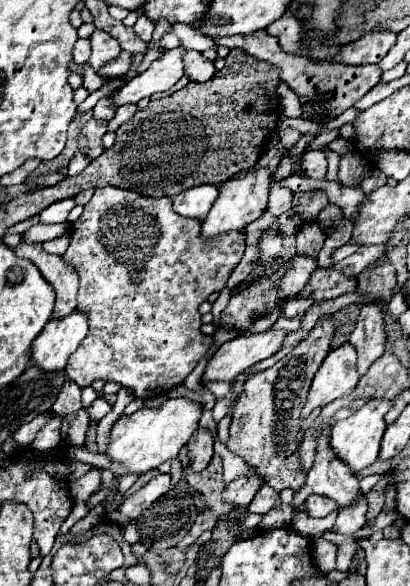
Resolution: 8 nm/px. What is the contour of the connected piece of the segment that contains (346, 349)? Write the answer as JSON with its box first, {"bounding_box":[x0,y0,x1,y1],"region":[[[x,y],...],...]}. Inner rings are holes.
{"bounding_box":[301,341,359,429],"region":[[[347,341],[341,347],[329,351],[323,365],[313,377],[313,385],[307,395],[307,403],[303,407],[301,415],[301,429],[305,425],[305,419],[315,407],[329,405],[331,401],[339,399],[341,395],[353,391],[357,385],[359,375],[355,369],[355,347]]]}

